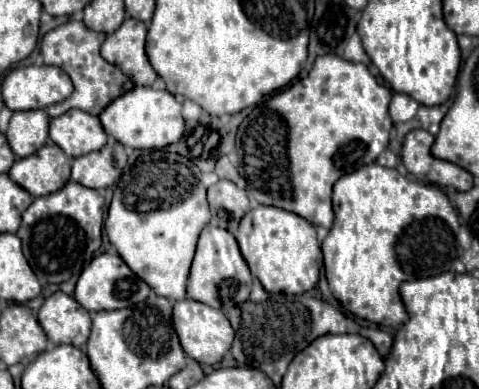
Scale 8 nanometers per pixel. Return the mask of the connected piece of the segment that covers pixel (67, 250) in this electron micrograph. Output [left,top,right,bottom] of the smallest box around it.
[17,180,105,284]

